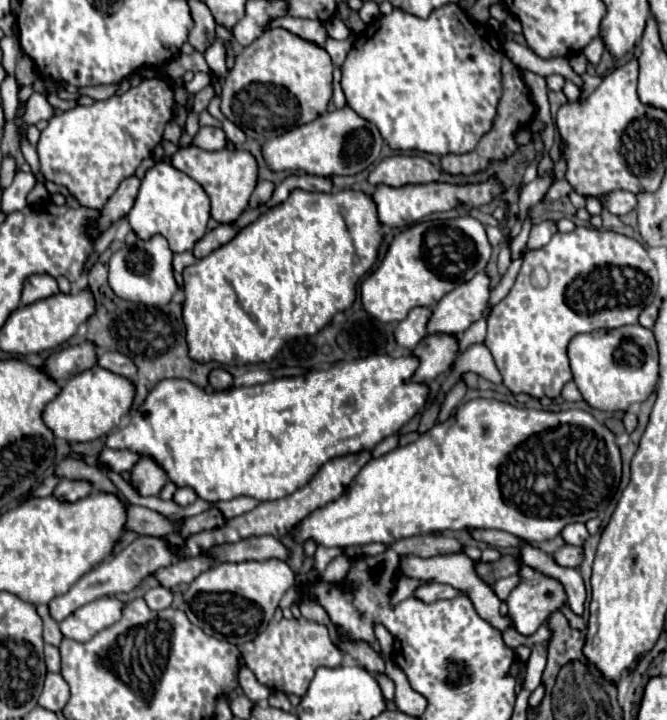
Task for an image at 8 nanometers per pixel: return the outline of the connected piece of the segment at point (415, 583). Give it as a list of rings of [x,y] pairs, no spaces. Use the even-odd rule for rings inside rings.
[[[406,576],[400,577],[396,584],[396,590],[391,596],[390,603],[392,606],[396,606],[396,604],[413,595],[414,591],[425,583],[429,582]]]

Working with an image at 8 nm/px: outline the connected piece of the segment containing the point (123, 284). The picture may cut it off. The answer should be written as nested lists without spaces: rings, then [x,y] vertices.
[[[152,236],[150,240],[136,240],[132,246],[122,246],[112,254],[108,264],[108,284],[116,296],[130,302],[162,306],[168,304],[178,290],[172,276],[172,250],[164,236]]]

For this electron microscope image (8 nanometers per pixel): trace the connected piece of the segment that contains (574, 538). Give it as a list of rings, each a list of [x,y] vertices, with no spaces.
[[[568,524],[568,526],[560,532],[560,536],[562,536],[564,542],[570,544],[570,546],[582,546],[582,542],[584,542],[590,534],[588,534],[588,530],[586,530],[584,524]]]

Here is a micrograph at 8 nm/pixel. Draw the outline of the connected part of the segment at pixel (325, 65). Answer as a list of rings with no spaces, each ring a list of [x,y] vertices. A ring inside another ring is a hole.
[[[272,28],[264,32],[254,44],[242,48],[242,52],[236,56],[234,68],[228,72],[220,92],[222,112],[228,120],[234,120],[234,124],[246,136],[258,142],[270,140],[290,128],[308,124],[310,120],[316,120],[320,114],[326,112],[332,96],[332,70],[334,70],[334,64],[324,48],[312,42],[306,42],[284,28]]]

